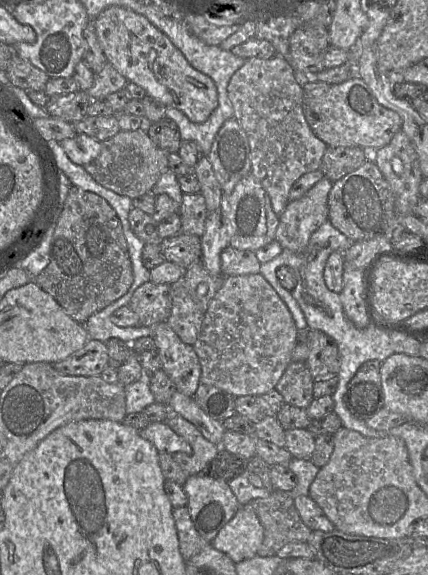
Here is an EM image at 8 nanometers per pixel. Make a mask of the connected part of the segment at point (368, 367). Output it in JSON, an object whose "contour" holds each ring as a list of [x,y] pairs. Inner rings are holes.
{"contour":[[[377,360],[365,362],[347,385],[343,401],[357,419],[368,420],[384,407],[380,368]]]}

